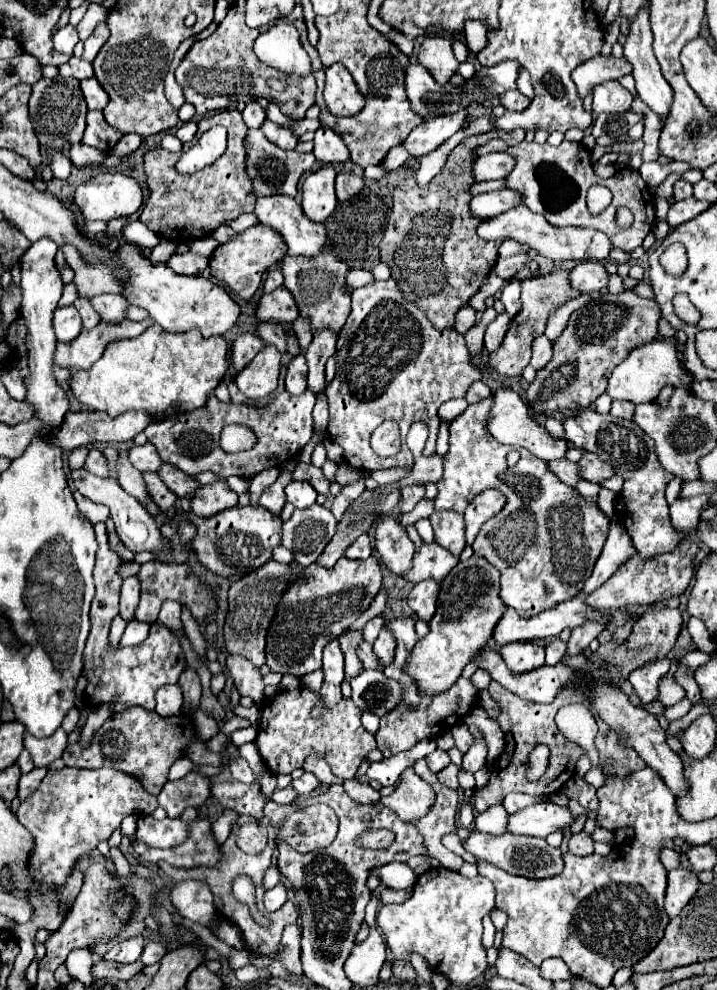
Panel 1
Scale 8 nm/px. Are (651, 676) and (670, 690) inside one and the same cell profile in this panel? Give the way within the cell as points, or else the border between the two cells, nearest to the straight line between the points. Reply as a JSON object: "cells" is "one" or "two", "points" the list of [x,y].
{"cells":"two","points":[[658,699],[658,686],[662,678],[668,673],[670,669],[670,660]]}

